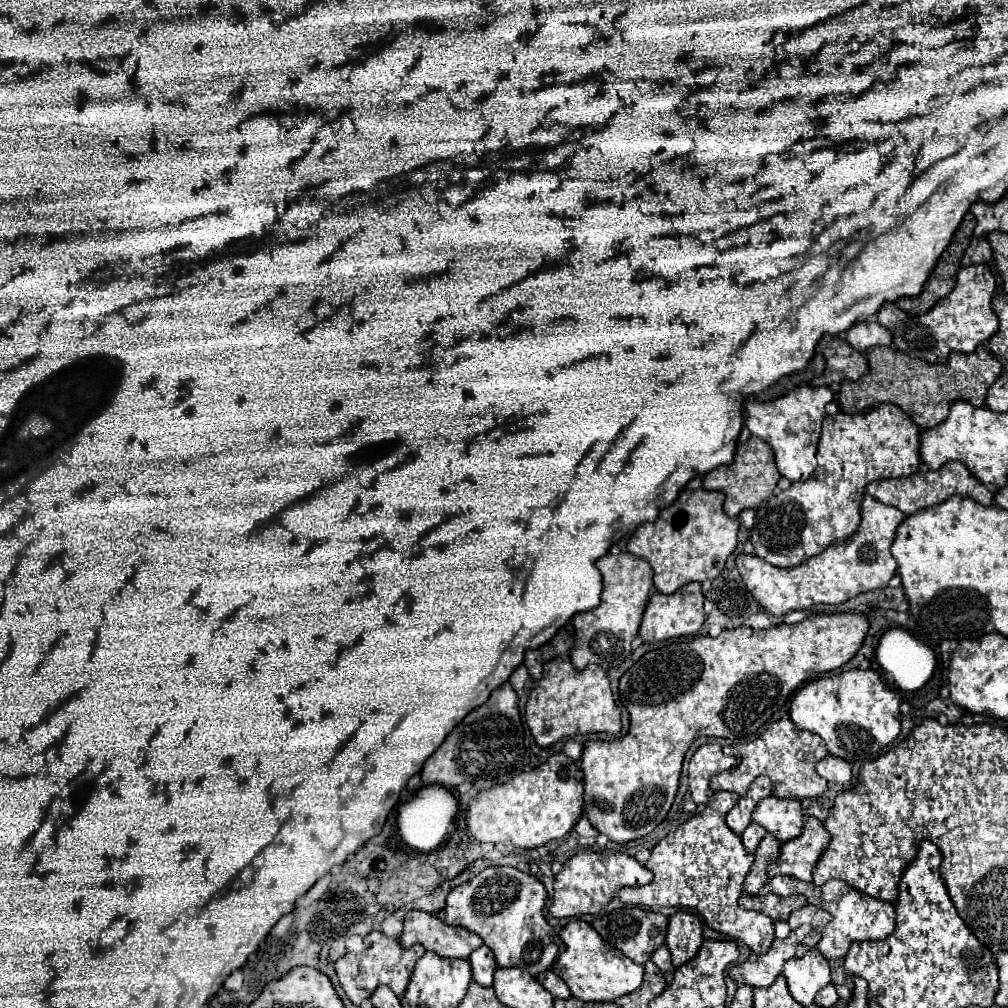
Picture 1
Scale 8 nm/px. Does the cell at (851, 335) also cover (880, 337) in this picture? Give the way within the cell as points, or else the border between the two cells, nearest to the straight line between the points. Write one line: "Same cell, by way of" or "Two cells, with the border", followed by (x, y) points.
Same cell, by way of (873, 338)

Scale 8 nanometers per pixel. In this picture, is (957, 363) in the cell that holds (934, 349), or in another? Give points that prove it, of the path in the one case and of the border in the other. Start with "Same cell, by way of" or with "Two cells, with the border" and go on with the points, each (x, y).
Two cells, with the border (895, 347), (908, 354), (908, 356), (921, 358), (929, 363), (944, 363), (951, 353), (972, 353), (979, 345), (986, 344)

